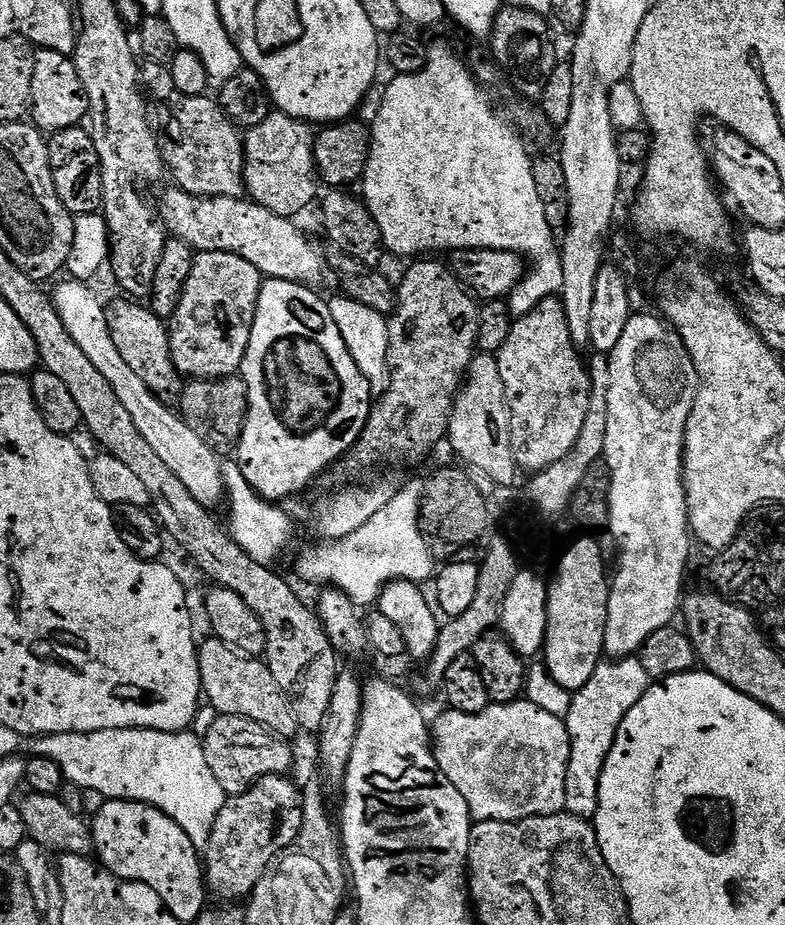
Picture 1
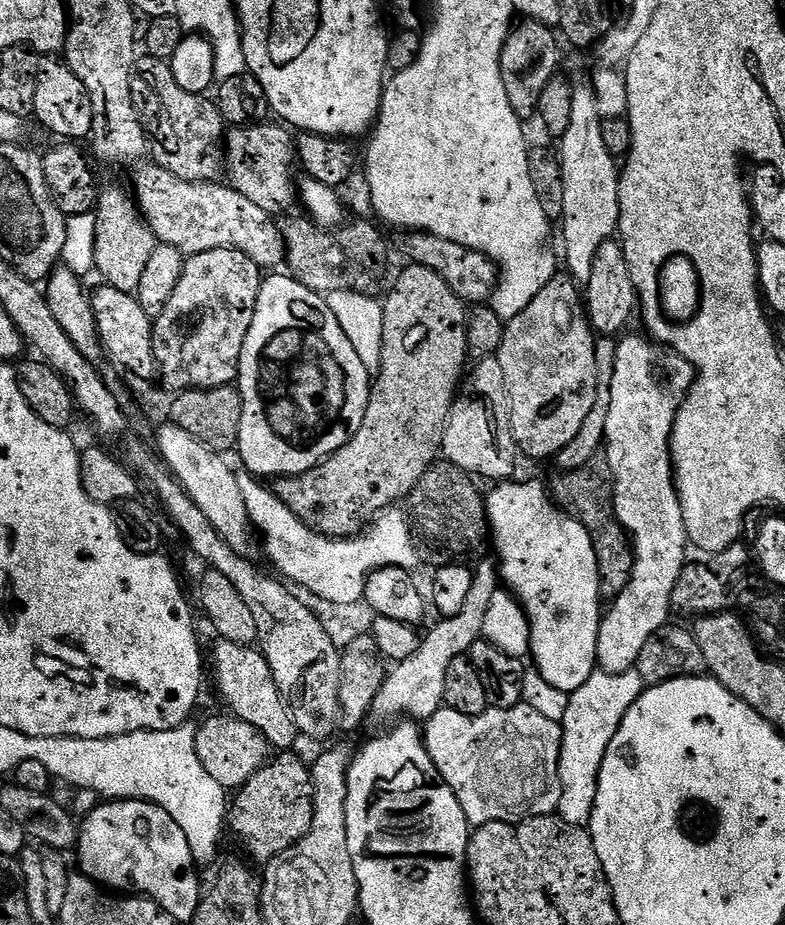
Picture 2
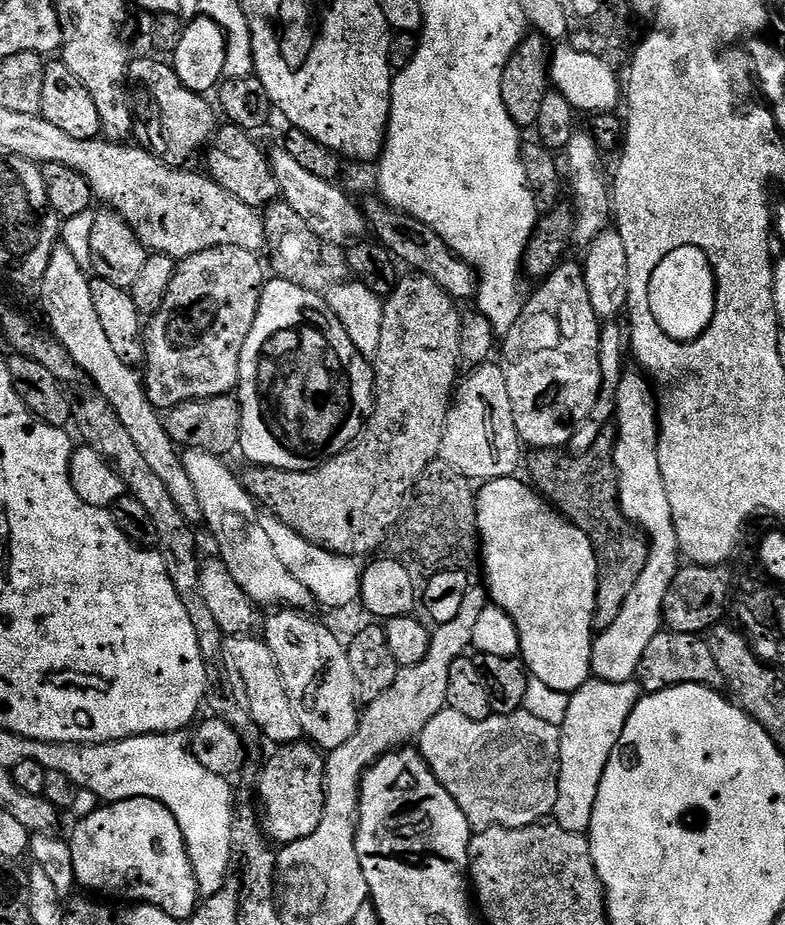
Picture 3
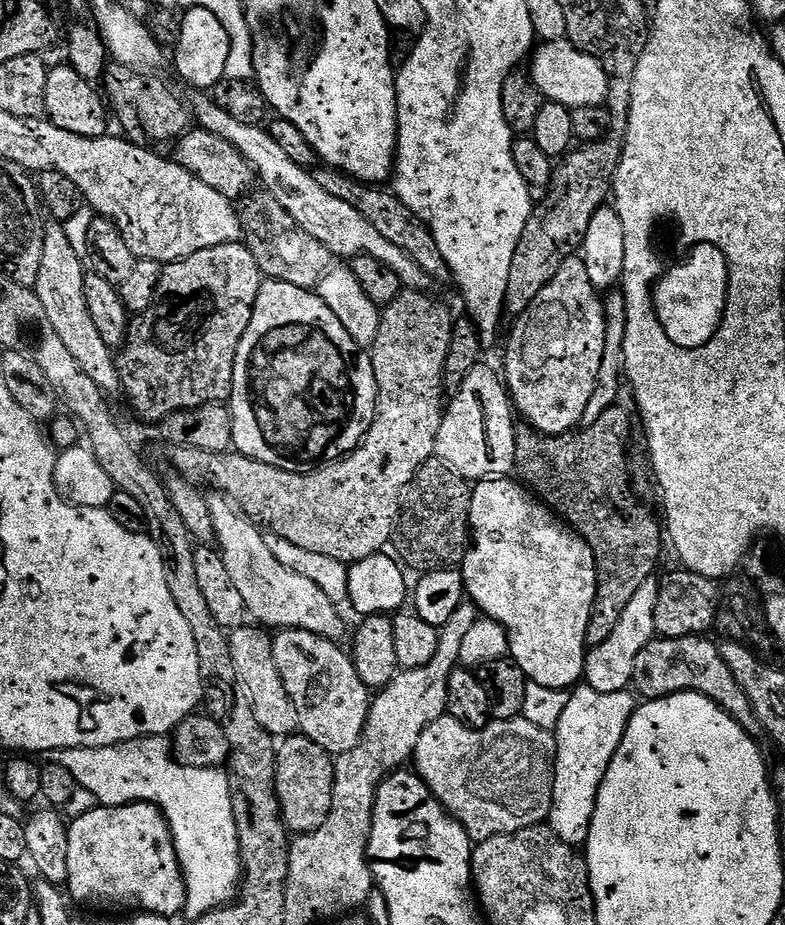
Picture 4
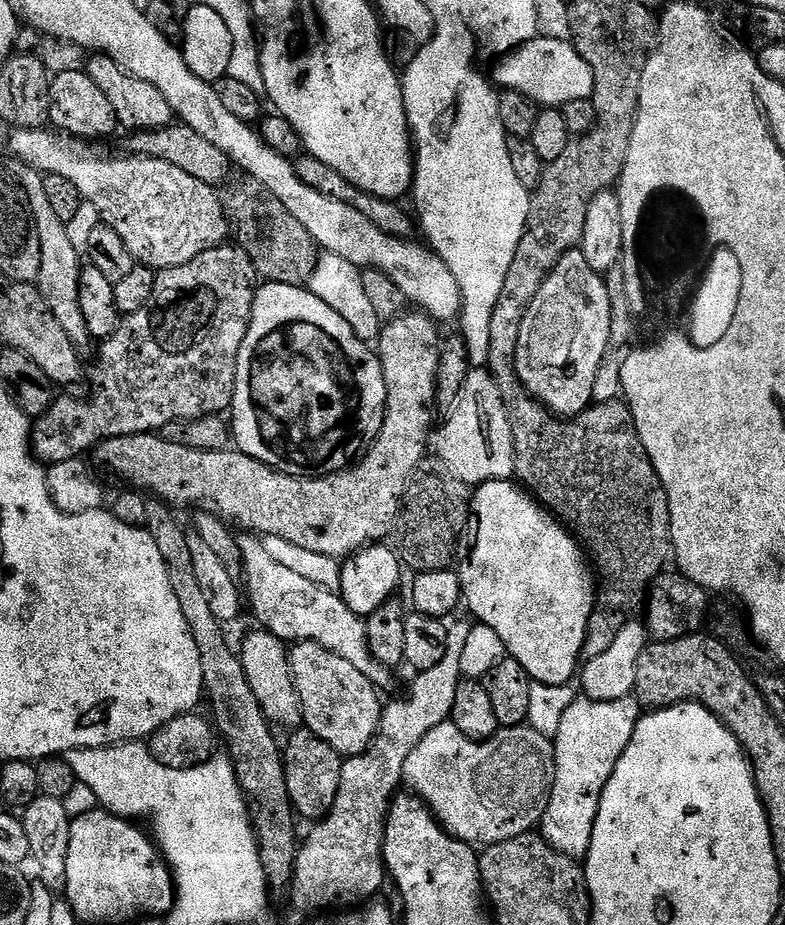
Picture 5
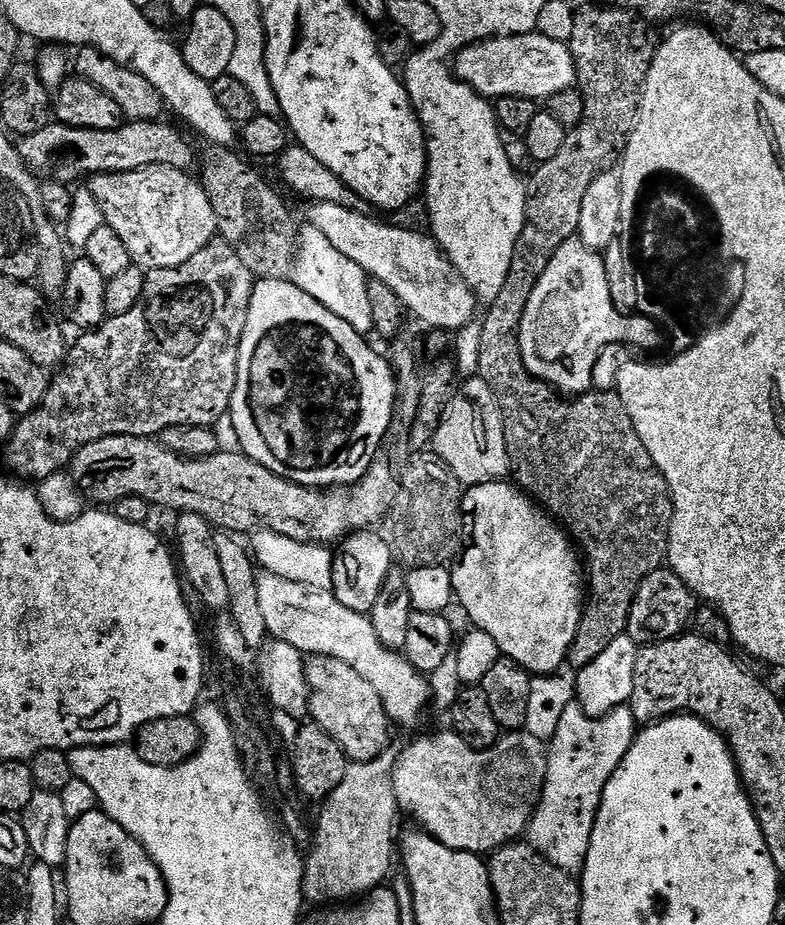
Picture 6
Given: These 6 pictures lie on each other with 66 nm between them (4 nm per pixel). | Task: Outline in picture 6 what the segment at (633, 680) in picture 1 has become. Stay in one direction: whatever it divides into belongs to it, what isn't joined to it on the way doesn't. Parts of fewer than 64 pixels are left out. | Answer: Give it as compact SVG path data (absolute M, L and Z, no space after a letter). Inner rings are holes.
M579 702L566 706L558 722L558 730L554 730L554 738L548 744L546 782L540 795L540 803L536 805L526 829L527 843L564 872L583 873L584 860L590 850L590 838L594 834L594 822L596 812L600 809L602 794L614 770L618 770L622 758L626 758L630 746L635 742L637 731L638 722L634 718L631 707L615 708L604 716L587 716Z

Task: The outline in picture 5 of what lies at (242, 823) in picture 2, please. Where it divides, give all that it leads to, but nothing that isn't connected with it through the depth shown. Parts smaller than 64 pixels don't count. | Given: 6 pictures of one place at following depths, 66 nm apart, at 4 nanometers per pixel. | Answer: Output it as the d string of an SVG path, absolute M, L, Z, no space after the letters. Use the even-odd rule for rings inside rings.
M296 730L282 748L284 773L286 774L286 790L290 794L290 802L301 821L319 822L328 815L334 806L334 798L338 798L338 786L342 786L342 766L345 757L339 756L333 748L313 732Z

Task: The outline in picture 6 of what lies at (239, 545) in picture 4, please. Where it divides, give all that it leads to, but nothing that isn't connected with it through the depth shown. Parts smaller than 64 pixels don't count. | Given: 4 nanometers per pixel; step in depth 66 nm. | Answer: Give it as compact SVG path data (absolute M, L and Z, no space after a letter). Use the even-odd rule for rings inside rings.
M266 571L258 575L258 599L271 639L290 642L290 646L308 656L329 656L346 662L346 666L354 666L378 690L393 725L419 722L424 707L430 704L429 681L397 649L378 642L378 634L374 634L372 621L365 613L342 606L333 592L314 590L314 586L290 582L290 578Z

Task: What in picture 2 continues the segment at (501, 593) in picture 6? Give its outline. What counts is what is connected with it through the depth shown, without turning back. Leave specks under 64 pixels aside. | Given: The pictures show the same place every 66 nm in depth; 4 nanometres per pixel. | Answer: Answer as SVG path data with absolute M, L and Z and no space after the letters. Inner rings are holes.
M536 480L525 484L500 482L492 493L487 493L488 527L490 540L494 545L494 556L498 561L501 581L506 585L524 612L530 626L531 659L536 659L535 671L558 686L558 690L573 693L597 671L596 651L598 650L598 630L602 619L602 597L600 595L600 567L594 550L594 542L582 526L570 514L561 512L560 505L555 503L549 489Z

